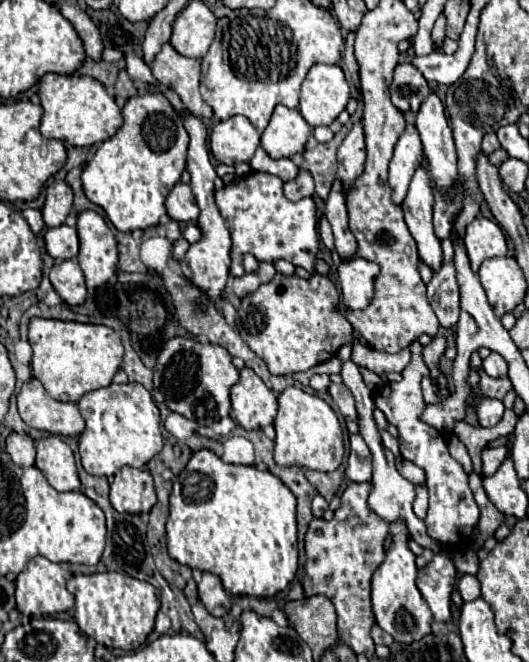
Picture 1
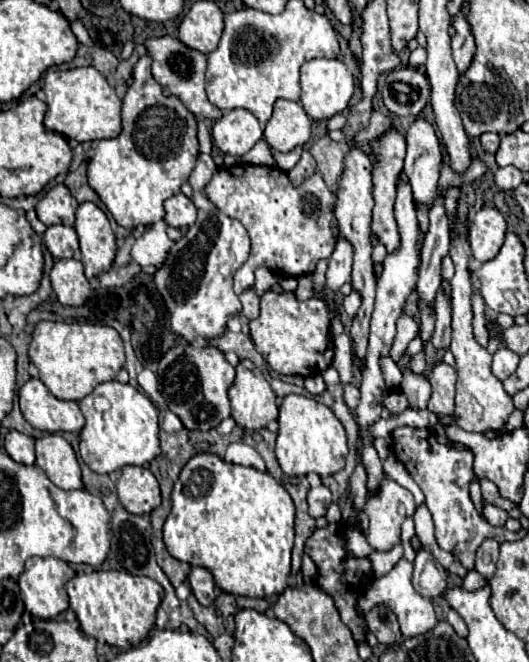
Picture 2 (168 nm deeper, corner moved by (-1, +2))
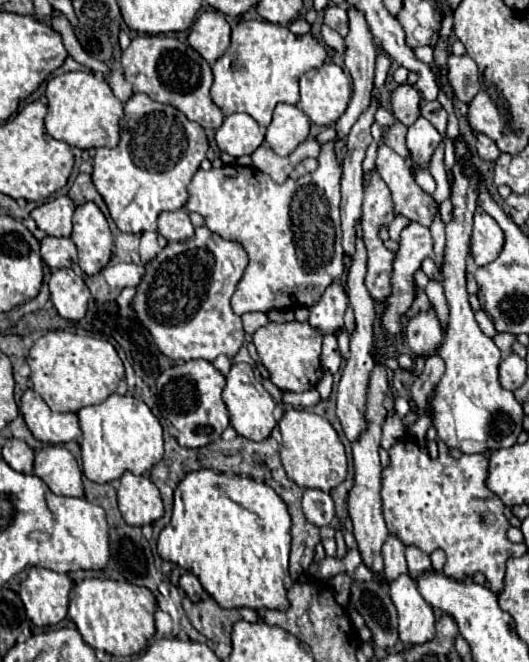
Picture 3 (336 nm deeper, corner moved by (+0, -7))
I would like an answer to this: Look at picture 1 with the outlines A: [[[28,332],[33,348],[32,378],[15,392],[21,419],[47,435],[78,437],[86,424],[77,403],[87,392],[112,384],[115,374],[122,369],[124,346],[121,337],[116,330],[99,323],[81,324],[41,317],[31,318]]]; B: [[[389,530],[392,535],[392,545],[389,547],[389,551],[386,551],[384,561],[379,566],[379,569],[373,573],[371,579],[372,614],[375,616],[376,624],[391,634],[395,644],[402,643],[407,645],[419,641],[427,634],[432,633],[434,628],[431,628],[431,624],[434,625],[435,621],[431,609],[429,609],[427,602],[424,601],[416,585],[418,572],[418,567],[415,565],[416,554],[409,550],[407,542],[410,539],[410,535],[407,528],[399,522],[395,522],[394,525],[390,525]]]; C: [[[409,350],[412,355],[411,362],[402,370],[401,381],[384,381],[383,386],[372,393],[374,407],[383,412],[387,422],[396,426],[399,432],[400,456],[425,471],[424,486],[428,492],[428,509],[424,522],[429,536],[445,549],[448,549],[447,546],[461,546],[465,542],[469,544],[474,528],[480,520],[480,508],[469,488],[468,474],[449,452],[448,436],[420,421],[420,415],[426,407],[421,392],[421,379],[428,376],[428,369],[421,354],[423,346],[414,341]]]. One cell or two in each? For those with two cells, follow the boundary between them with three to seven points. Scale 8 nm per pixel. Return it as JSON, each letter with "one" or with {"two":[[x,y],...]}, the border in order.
{"A":{"two":[[32,377],[56,399],[76,403]]},"B":"one","C":"one"}

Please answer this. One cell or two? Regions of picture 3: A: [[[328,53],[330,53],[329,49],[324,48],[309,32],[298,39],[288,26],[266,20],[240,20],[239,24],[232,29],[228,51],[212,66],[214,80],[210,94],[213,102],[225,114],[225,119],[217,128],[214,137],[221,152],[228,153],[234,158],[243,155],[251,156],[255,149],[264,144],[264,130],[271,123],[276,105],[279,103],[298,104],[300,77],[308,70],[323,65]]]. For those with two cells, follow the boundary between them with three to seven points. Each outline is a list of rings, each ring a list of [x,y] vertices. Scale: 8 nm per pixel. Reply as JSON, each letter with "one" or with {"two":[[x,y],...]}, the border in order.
{"A":{"two":[[225,116],[232,112],[246,112],[264,129]]}}

